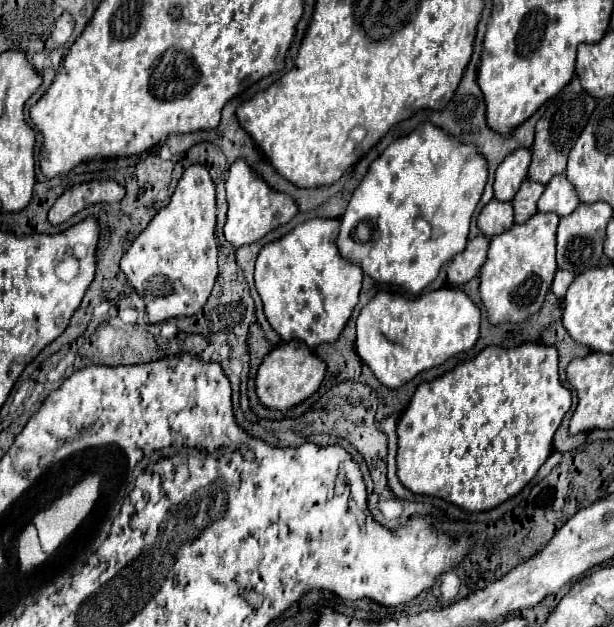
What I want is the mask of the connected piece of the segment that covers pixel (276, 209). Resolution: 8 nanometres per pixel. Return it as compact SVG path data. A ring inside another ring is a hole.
M237 160L229 166L229 176L227 176L225 188L227 188L227 204L229 204L227 222L225 222L225 238L235 248L261 240L267 232L275 230L281 224L287 224L297 214L297 204L293 202L293 198L269 188L249 168L249 164L245 160Z

